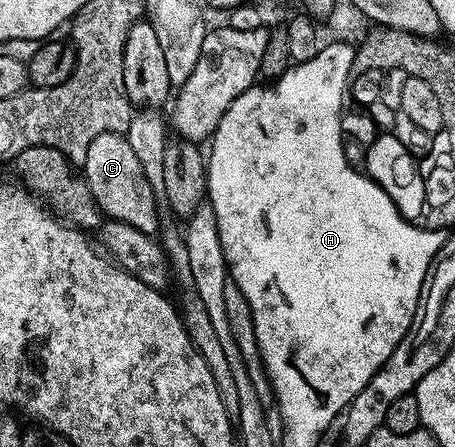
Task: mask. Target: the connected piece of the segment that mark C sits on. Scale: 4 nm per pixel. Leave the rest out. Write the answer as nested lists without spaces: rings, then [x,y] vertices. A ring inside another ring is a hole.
[[[103,133],[91,141],[87,149],[87,157],[83,164],[83,174],[95,201],[99,205],[102,216],[110,220],[118,219],[127,225],[135,225],[143,233],[153,235],[158,230],[157,210],[159,204],[155,193],[147,181],[134,150],[128,144],[124,134]],[[156,229],[156,230],[155,230]]]

